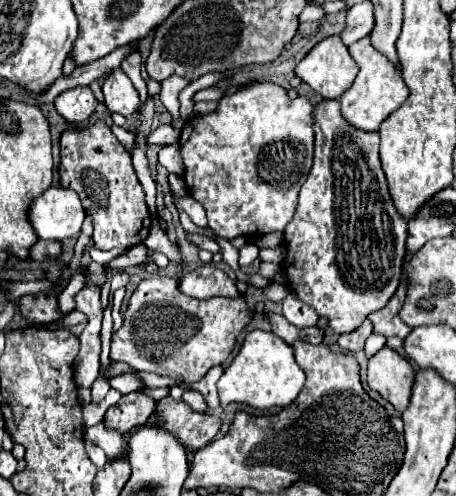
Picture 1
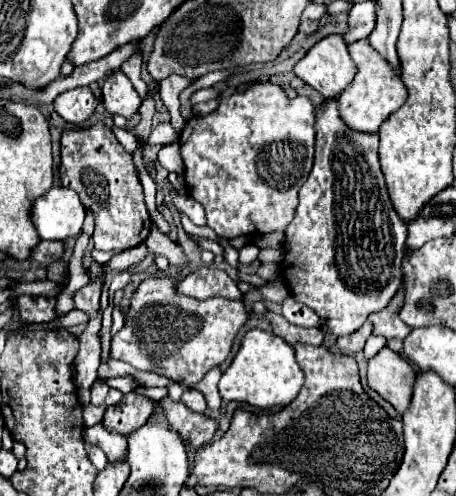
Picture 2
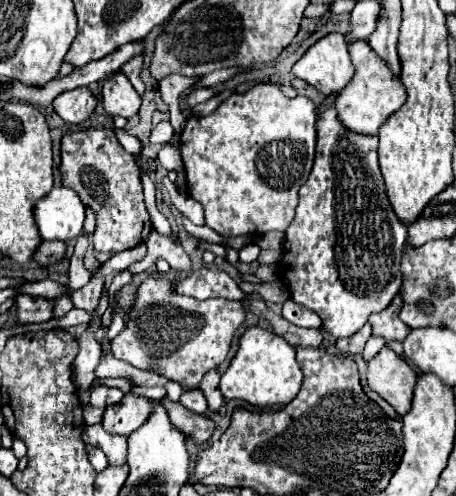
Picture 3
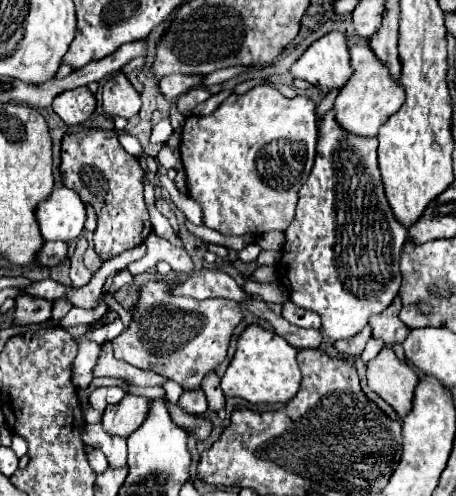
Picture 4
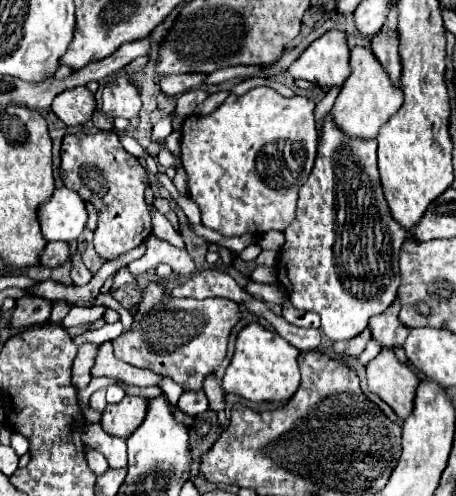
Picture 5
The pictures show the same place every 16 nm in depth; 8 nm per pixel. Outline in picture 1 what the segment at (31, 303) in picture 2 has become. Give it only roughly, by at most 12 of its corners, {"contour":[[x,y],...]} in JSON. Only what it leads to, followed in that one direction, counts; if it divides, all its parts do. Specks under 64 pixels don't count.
{"contour":[[22,296],[22,318],[48,324],[62,318],[56,296]]}

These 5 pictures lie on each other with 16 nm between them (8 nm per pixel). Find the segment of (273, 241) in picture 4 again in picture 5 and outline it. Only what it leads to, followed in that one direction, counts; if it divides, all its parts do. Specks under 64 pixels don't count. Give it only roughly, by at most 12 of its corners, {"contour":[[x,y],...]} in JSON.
{"contour":[[266,232],[258,238],[260,248],[280,250],[282,232]]}

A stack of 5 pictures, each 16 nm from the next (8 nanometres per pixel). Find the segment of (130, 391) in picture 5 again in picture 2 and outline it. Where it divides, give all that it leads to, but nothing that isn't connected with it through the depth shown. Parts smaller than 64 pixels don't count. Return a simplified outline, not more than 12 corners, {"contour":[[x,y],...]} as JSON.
{"contour":[[138,387],[134,392],[155,402],[168,394],[164,387]]}

